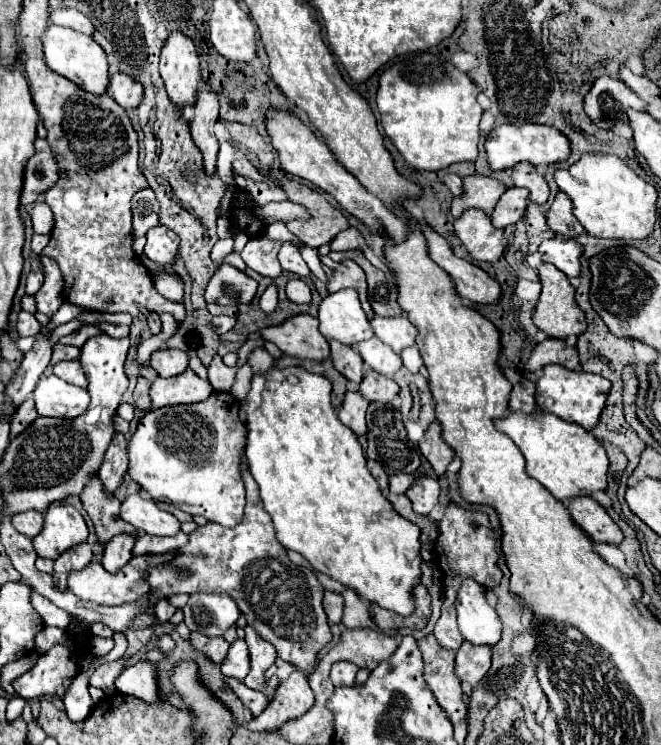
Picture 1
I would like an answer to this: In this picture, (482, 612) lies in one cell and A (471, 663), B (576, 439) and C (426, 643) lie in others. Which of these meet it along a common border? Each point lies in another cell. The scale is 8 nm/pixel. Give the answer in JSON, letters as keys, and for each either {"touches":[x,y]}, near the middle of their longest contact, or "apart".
{"A":{"touches":[476,643]},"B":"apart","C":"apart"}

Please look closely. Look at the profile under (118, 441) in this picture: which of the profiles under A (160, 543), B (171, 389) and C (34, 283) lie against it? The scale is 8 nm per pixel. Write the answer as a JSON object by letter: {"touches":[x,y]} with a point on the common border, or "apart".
{"A":"apart","B":"apart","C":"apart"}

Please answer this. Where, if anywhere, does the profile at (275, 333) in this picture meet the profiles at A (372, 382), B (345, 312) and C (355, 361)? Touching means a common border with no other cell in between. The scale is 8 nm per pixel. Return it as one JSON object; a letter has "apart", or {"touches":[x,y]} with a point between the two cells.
{"A":"apart","B":{"touches":[319,329]},"C":{"touches":[329,348]}}

